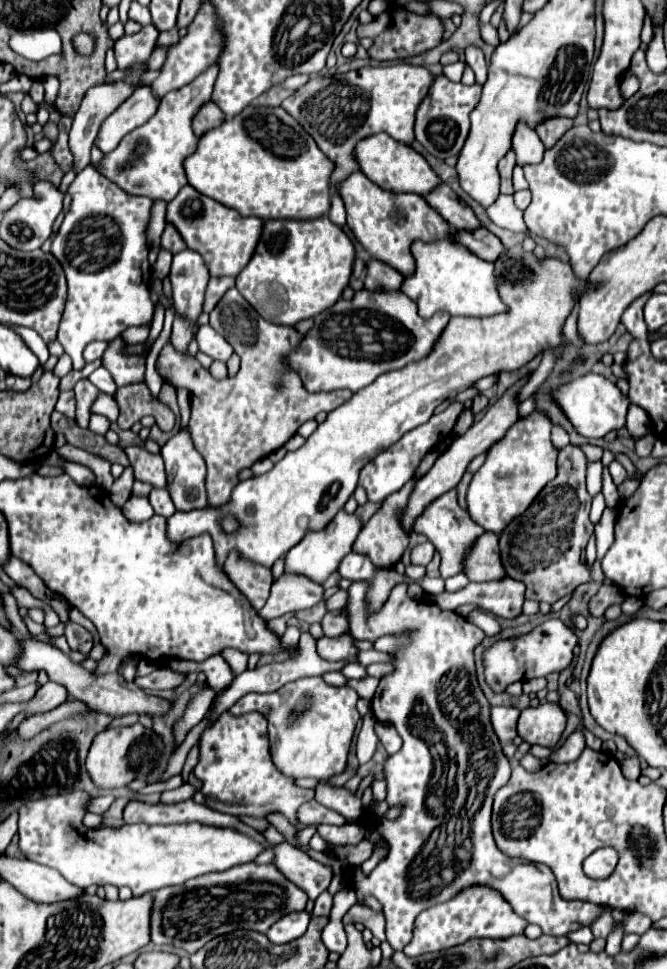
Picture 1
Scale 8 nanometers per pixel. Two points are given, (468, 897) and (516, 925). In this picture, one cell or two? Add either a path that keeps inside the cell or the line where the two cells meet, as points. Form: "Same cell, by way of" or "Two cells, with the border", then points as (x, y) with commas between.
Same cell, by way of (486, 893), (507, 914)

